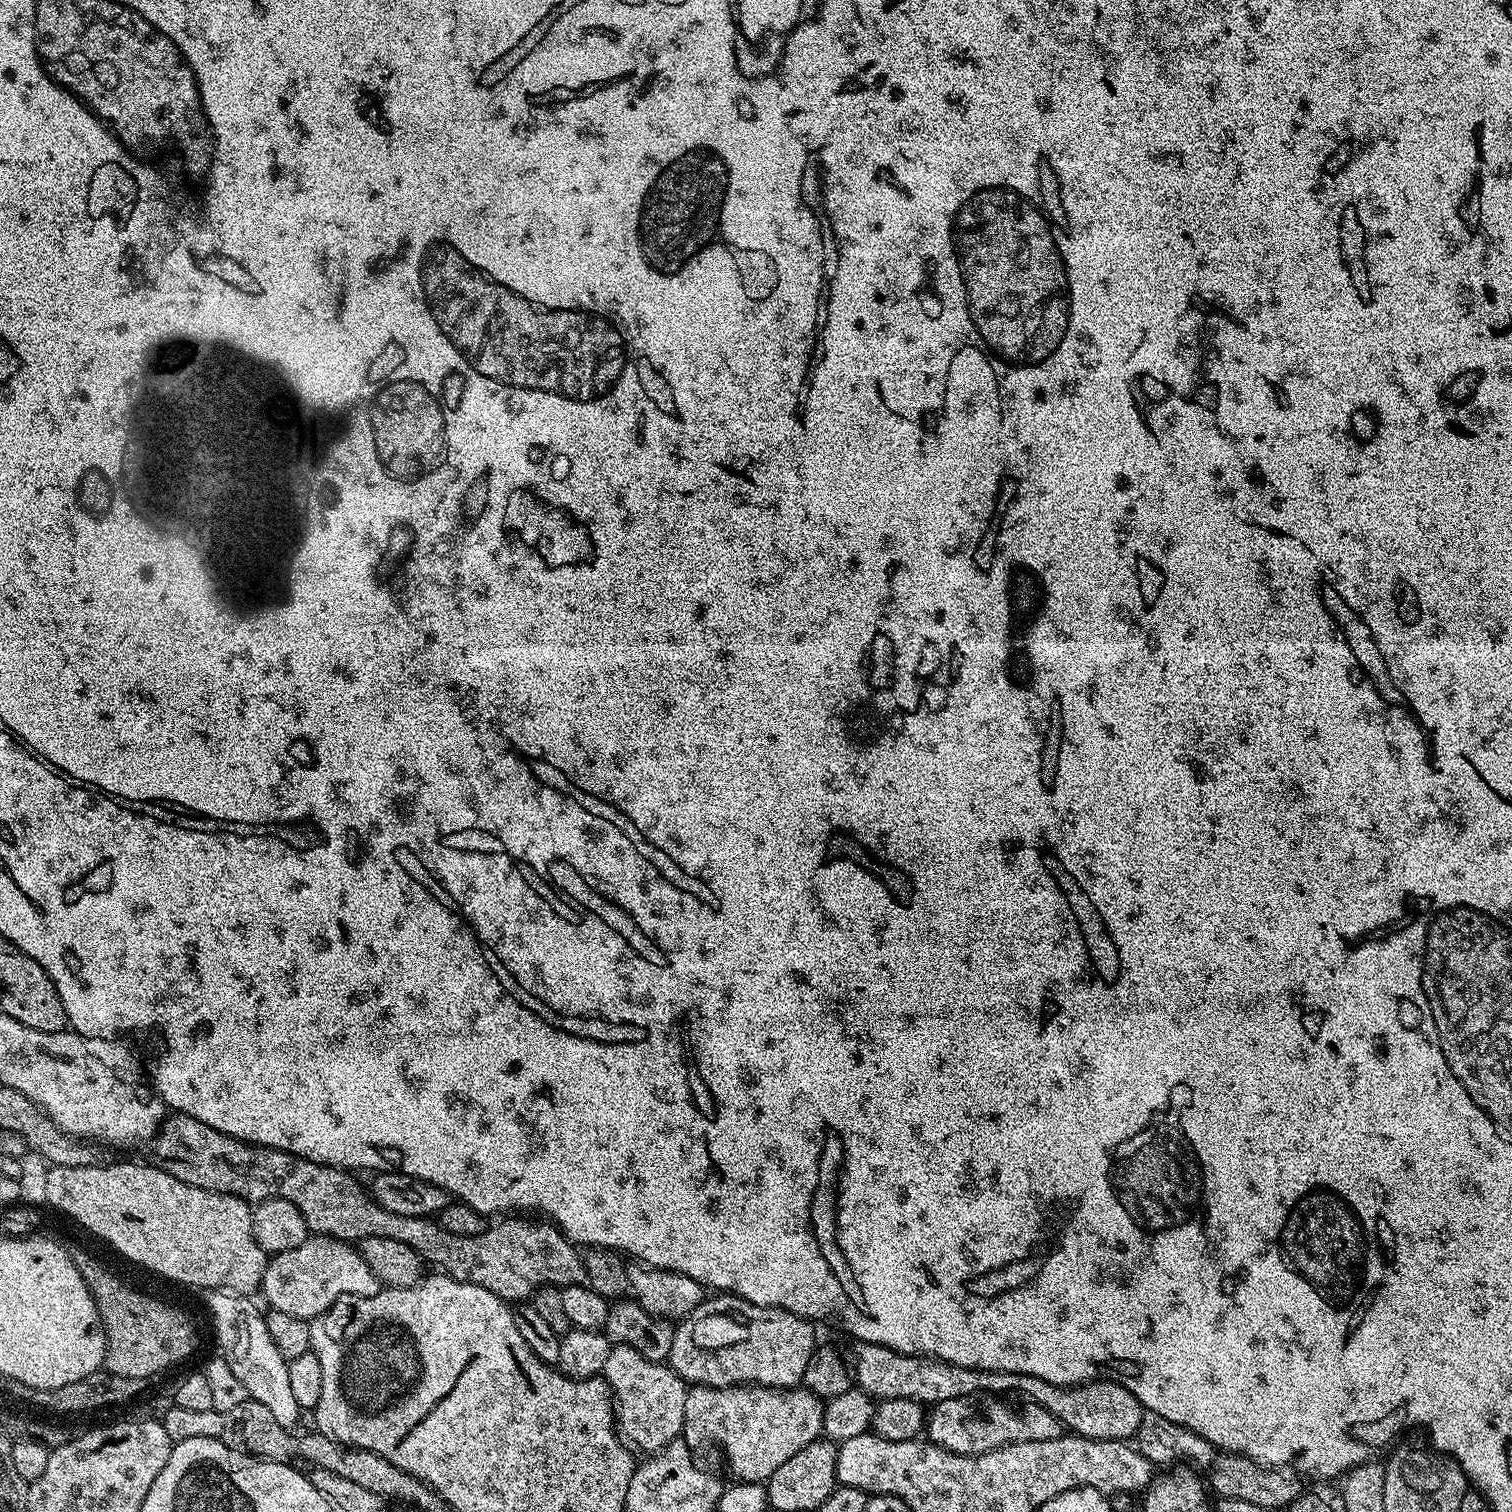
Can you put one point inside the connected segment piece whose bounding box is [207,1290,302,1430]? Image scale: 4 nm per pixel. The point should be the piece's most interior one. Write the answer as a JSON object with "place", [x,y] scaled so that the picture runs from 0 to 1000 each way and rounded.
{"place":[162,889]}

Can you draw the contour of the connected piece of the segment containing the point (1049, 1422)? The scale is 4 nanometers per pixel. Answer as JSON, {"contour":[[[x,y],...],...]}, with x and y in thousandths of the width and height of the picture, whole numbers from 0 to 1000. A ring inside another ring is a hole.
{"contour":[[[651,922],[647,925],[637,923],[636,925],[626,925],[626,927],[620,927],[616,929],[612,937],[612,950],[621,958],[628,959],[631,962],[639,962],[640,963],[646,963],[650,960],[654,960],[658,958],[662,958],[666,955],[673,955],[673,954],[692,954],[700,951],[702,948],[702,942],[694,933],[687,930],[687,927],[675,925],[669,922],[666,924],[667,929],[661,927],[662,924],[659,922]]]}

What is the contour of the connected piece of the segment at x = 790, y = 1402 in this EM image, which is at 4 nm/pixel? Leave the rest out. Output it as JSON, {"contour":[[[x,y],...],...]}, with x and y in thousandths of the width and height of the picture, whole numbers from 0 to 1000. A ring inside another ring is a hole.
{"contour":[[[466,915],[456,917],[451,952],[456,958],[474,954],[479,960],[479,966],[487,980],[507,980],[530,956],[536,956],[543,949],[545,930],[542,924],[531,917],[503,918],[487,917],[468,918]]]}

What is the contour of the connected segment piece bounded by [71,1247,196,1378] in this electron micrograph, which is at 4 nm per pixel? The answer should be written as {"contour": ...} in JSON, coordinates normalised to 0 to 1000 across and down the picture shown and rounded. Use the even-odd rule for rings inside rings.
{"contour":[[[48,825],[47,829],[49,837],[52,843],[54,843],[54,848],[57,848],[69,876],[70,896],[68,907],[81,911],[103,911],[105,907],[120,901],[126,896],[130,889],[130,878],[120,866],[87,852],[83,847],[71,841],[65,832],[60,831],[57,826]]]}

